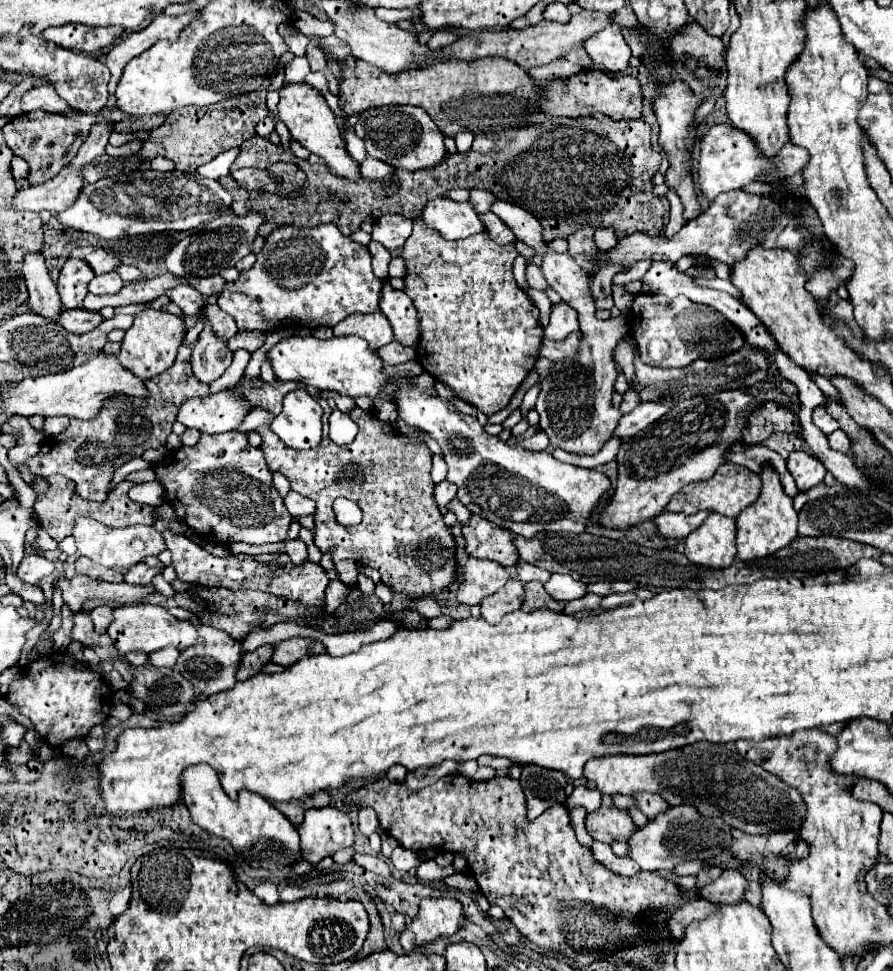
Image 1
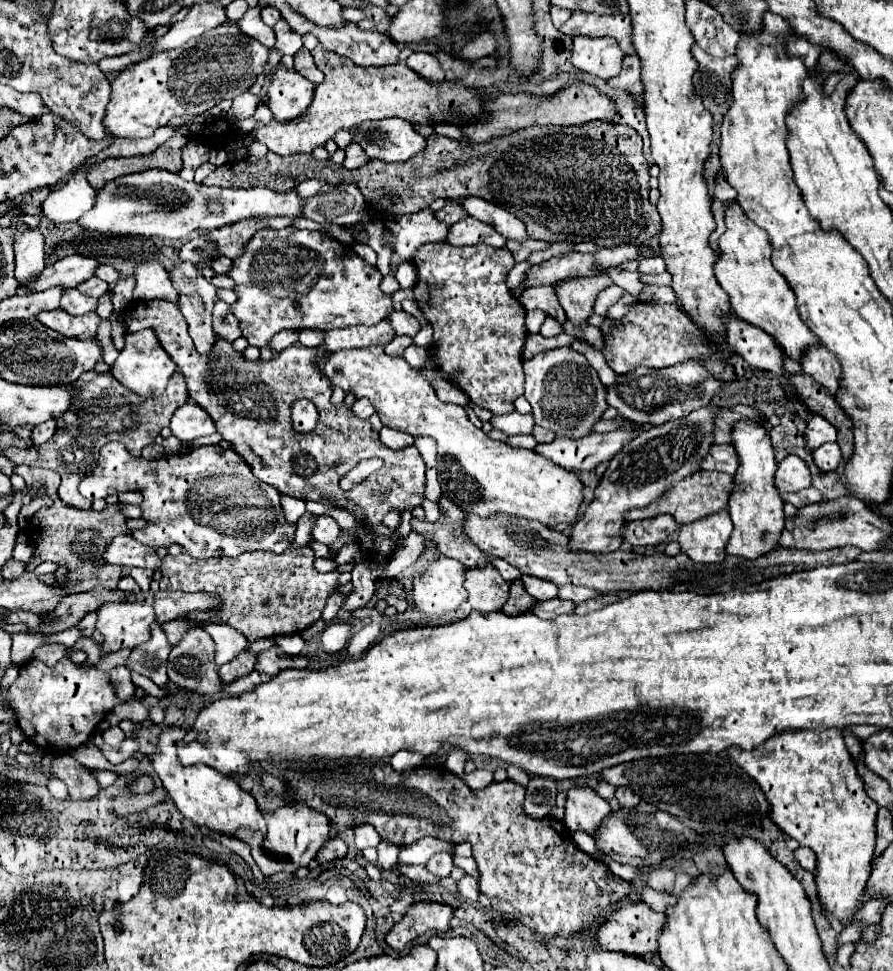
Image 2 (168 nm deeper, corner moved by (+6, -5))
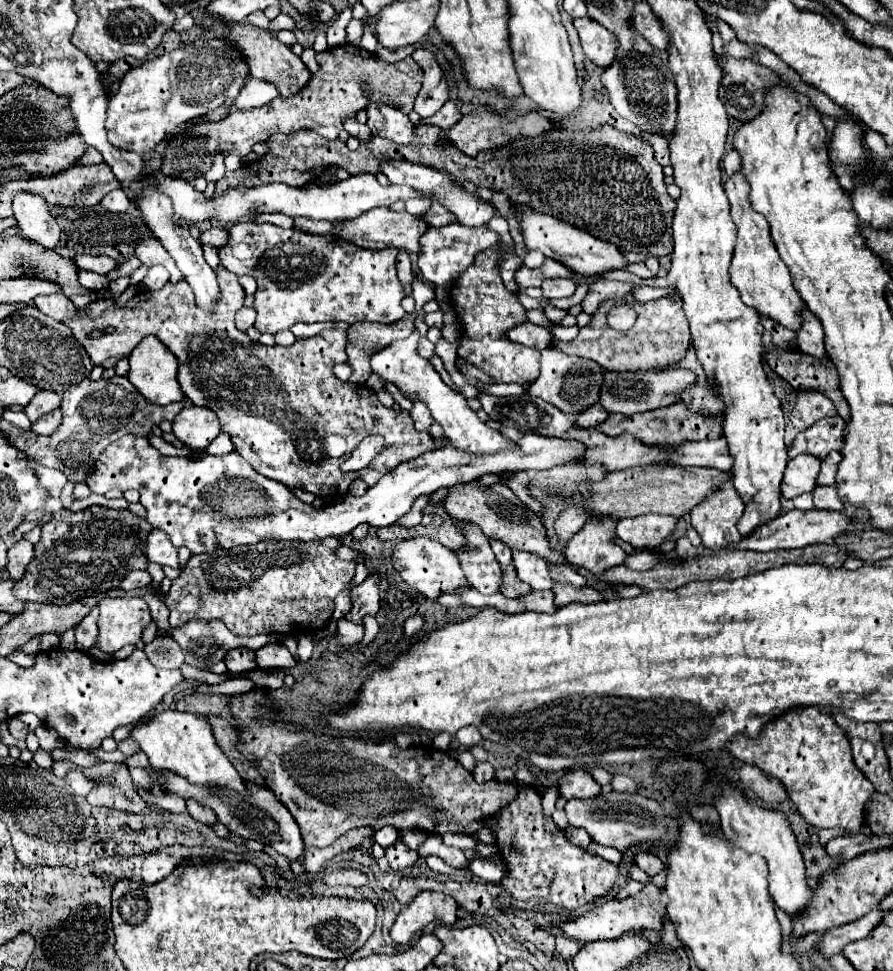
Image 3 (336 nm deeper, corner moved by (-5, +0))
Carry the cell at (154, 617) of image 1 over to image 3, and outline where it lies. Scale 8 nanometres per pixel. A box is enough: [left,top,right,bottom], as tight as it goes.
[97,597,151,653]

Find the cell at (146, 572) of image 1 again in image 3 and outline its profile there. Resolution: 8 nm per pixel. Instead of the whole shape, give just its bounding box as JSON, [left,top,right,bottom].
[121,571,151,591]

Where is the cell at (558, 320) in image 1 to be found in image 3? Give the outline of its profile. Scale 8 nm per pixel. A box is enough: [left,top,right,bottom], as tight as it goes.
[541,279,575,299]

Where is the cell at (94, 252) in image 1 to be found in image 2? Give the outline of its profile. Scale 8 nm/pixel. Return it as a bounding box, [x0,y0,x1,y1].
[20,254,98,292]

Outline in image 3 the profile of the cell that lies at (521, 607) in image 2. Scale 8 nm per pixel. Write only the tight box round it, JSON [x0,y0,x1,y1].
[501,567,531,597]

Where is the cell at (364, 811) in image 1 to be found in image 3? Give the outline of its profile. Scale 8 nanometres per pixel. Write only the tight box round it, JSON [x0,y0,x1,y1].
[373,827,399,849]

